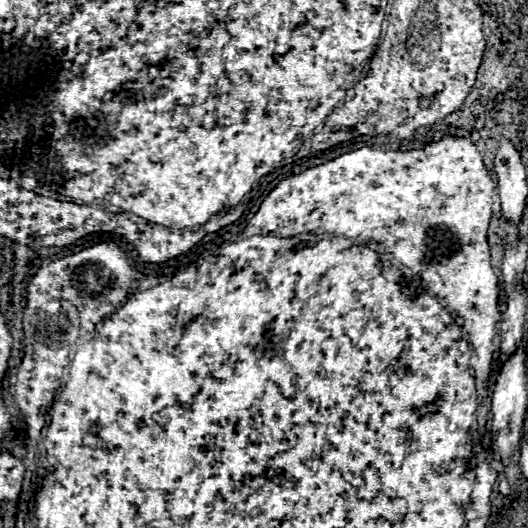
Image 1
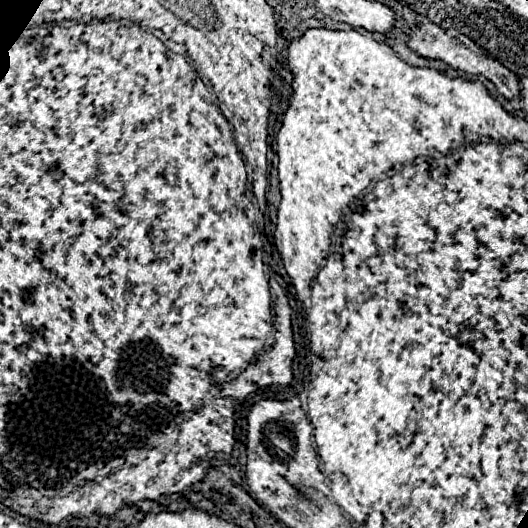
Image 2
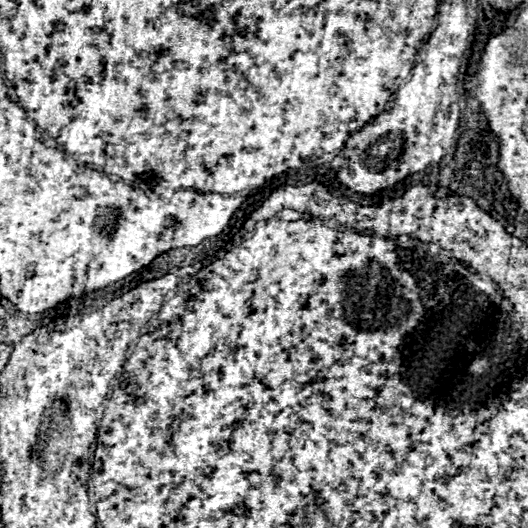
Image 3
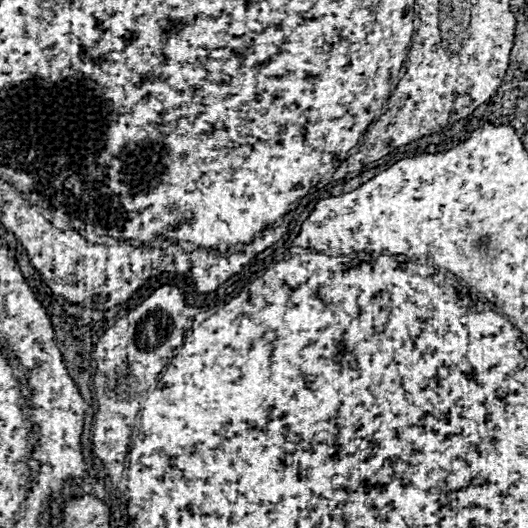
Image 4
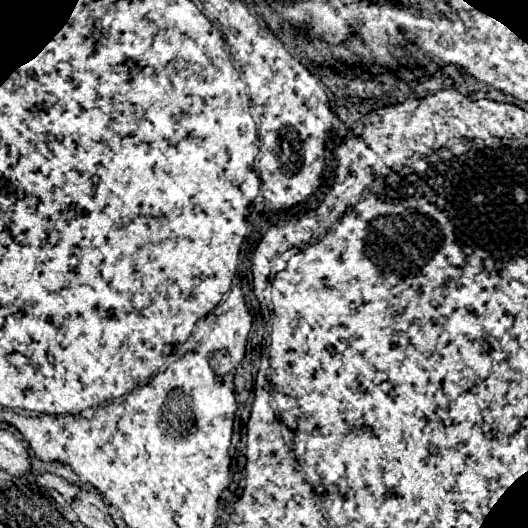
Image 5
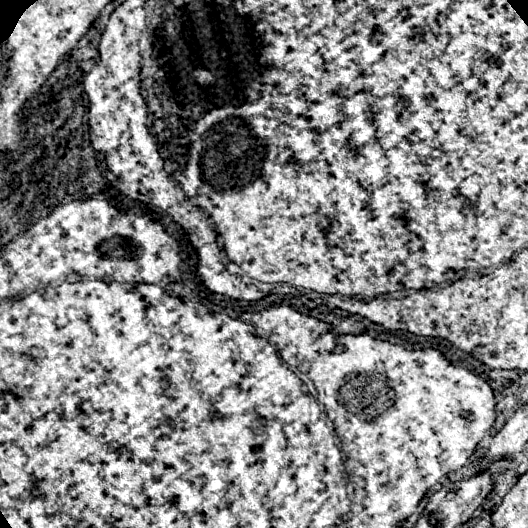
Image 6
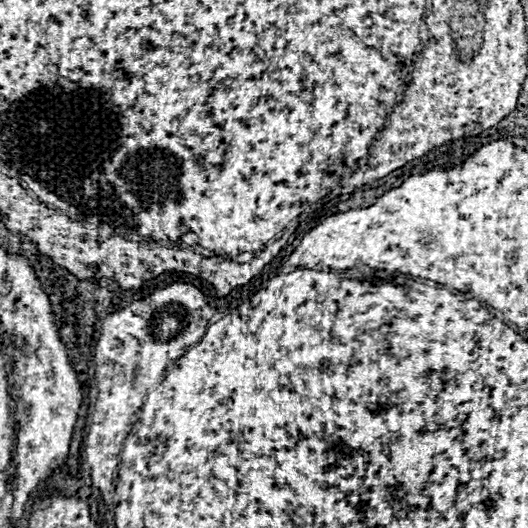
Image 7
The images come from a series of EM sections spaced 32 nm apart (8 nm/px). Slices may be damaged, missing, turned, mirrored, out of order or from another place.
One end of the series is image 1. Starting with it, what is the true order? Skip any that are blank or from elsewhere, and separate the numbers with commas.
1, 4, 2, 7, 3, 5, 6

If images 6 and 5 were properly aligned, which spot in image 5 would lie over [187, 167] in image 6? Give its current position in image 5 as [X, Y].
[382, 202]

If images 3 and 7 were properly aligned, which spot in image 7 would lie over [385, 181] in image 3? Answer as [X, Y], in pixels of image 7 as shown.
[163, 293]

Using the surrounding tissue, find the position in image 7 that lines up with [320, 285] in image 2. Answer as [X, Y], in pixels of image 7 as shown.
[304, 274]

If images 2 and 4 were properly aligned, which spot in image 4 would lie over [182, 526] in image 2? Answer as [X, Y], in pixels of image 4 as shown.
[24, 314]

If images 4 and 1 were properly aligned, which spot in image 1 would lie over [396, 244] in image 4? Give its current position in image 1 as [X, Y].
[348, 225]

